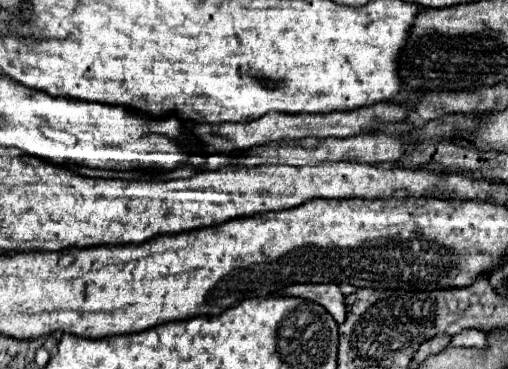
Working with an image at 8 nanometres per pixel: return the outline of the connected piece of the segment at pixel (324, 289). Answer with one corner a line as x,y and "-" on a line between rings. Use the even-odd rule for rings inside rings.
292,284
282,296
300,296
324,306
338,324
346,320
346,304
340,286
336,284

